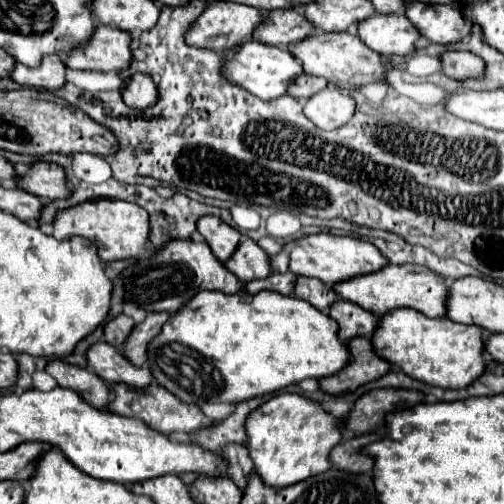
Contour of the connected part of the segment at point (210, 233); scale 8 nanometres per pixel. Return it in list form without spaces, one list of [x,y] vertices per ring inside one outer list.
[[[201,217],[197,223],[197,231],[203,235],[203,239],[207,241],[207,245],[211,247],[213,255],[223,263],[227,261],[235,247],[241,241],[241,235],[237,229],[229,227],[227,223],[223,223],[219,217]]]

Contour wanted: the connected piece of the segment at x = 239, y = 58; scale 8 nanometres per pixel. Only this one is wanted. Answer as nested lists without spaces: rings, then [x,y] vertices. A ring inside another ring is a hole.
[[[255,39],[243,43],[243,47],[227,51],[225,57],[227,57],[227,65],[223,65],[225,77],[231,83],[241,85],[249,93],[257,95],[259,99],[277,99],[277,97],[285,95],[287,87],[299,75],[305,73],[303,65],[295,59],[295,55],[291,55],[291,51],[281,49],[281,47],[273,47],[273,45],[265,45],[265,43],[255,41]]]

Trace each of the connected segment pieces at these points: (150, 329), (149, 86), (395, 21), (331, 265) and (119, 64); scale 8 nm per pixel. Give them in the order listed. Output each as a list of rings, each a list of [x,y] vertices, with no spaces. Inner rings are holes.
[[[147,313],[145,321],[135,325],[133,331],[129,333],[127,341],[121,347],[121,355],[129,363],[135,363],[135,367],[143,367],[147,343],[161,331],[161,327],[167,319],[169,319],[169,313]]]
[[[135,73],[123,89],[123,99],[133,109],[147,109],[155,99],[159,99],[157,83],[143,73]]]
[[[397,13],[375,15],[357,23],[357,35],[367,47],[385,57],[405,57],[417,49],[417,41],[421,39],[419,29],[415,29],[405,15]]]
[[[315,233],[315,235],[305,235],[297,239],[291,247],[285,247],[283,253],[271,255],[269,265],[273,273],[295,273],[295,275],[305,275],[305,277],[317,277],[325,285],[335,285],[339,281],[345,281],[355,275],[363,273],[373,273],[387,265],[387,259],[379,253],[375,245],[369,241],[361,241],[357,237],[339,237],[339,235],[329,235],[329,233]]]
[[[99,25],[87,45],[67,55],[69,69],[81,71],[125,71],[133,61],[131,35],[107,25]]]

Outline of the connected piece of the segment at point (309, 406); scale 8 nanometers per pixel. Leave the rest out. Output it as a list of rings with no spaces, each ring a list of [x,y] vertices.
[[[281,393],[259,405],[255,411],[247,415],[247,451],[253,459],[255,473],[263,479],[265,485],[283,489],[289,485],[295,485],[311,475],[319,475],[331,467],[329,463],[329,451],[341,441],[341,429],[339,419],[331,413],[325,413],[319,403],[309,401],[295,393]]]

